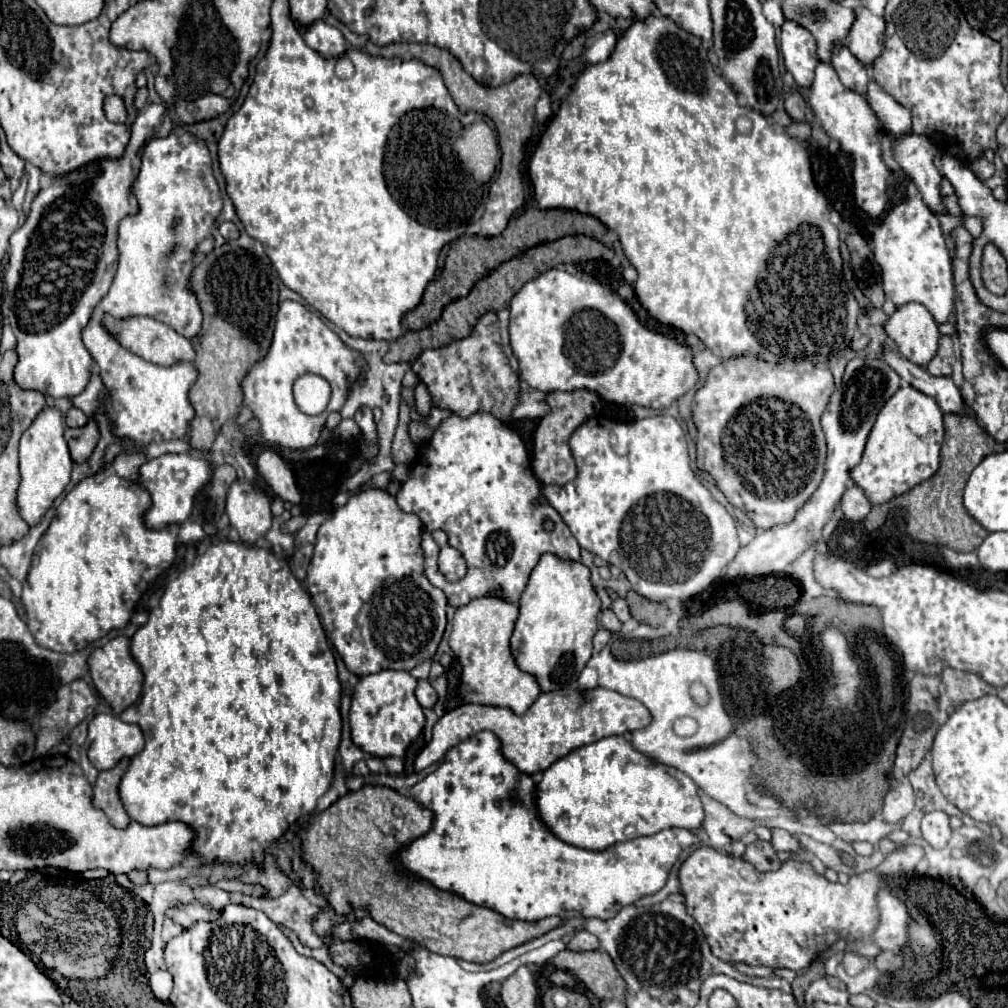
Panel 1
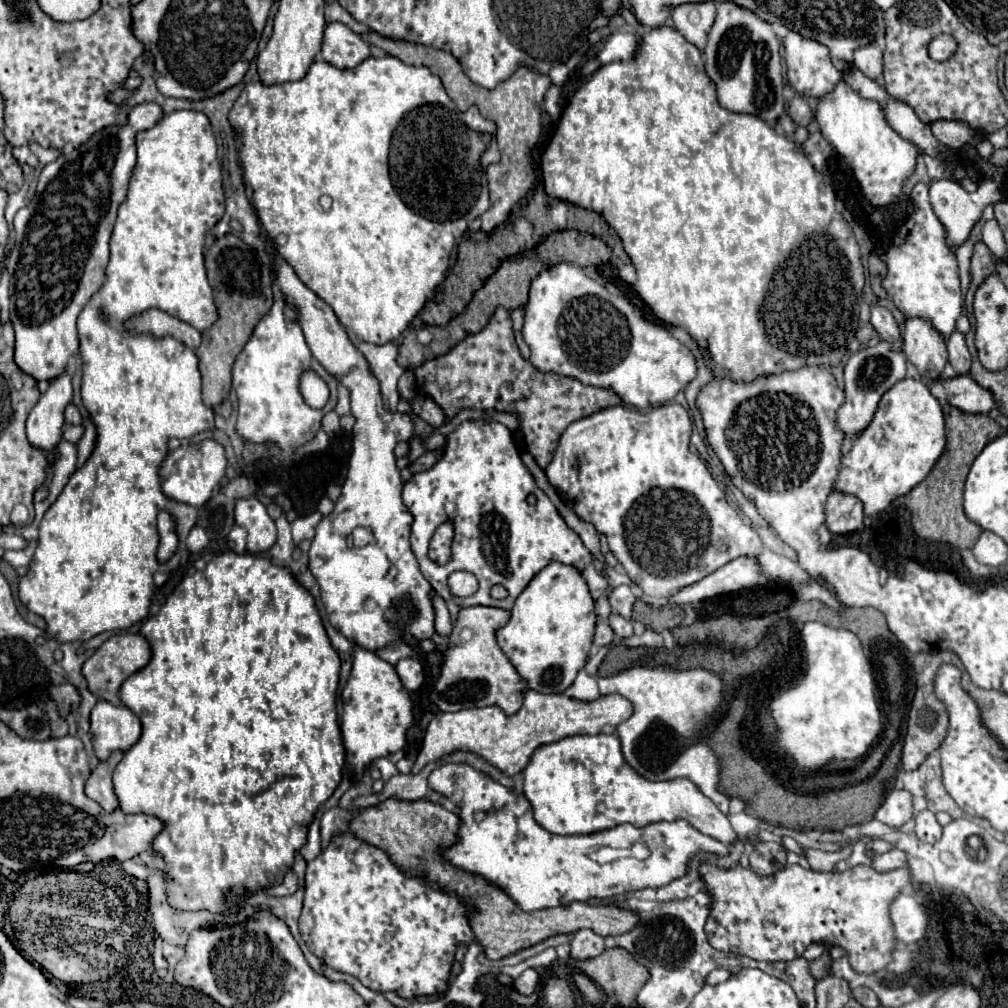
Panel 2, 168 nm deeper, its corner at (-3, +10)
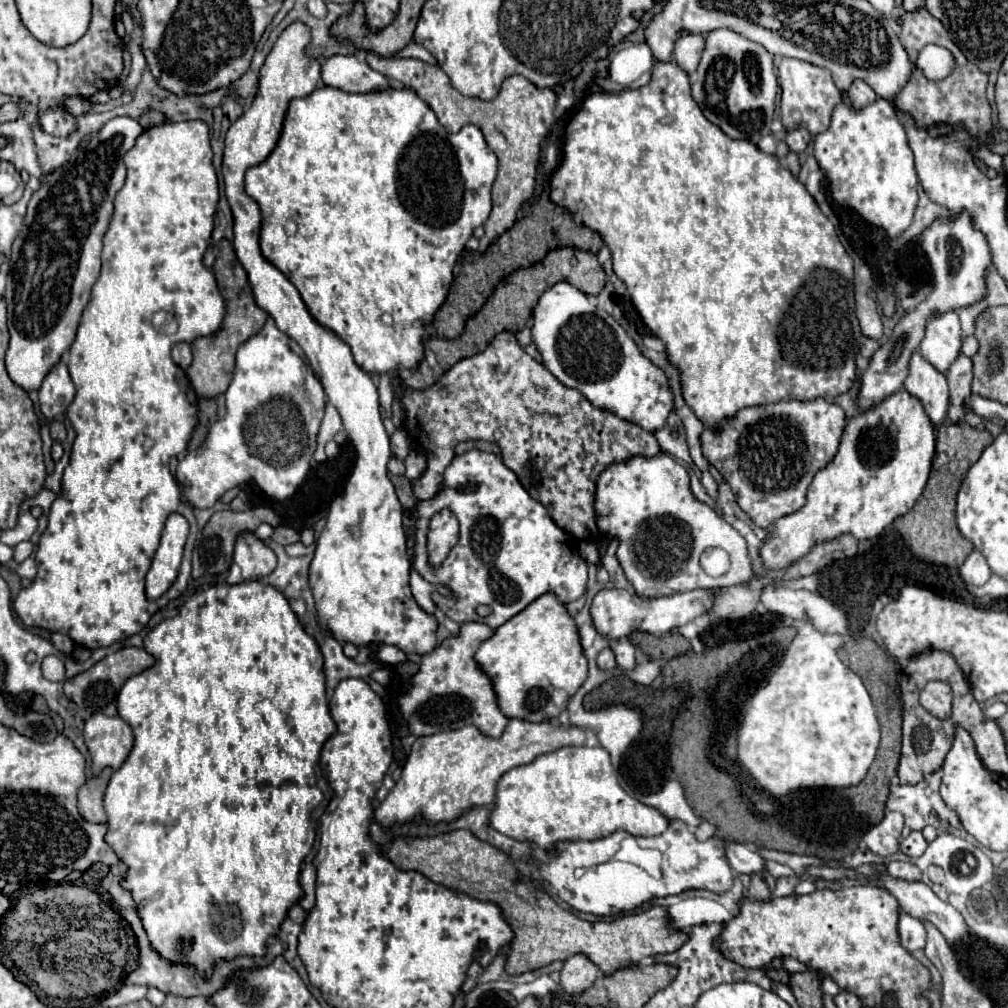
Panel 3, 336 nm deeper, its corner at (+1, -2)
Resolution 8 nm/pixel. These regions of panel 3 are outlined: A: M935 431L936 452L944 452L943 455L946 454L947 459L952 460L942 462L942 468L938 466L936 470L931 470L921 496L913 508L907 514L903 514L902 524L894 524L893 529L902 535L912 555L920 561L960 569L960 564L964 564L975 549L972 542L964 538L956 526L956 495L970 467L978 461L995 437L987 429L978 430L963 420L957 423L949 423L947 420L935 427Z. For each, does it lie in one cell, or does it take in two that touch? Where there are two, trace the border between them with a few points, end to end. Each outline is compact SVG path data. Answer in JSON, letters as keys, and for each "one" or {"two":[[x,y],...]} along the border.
{"A":"one"}

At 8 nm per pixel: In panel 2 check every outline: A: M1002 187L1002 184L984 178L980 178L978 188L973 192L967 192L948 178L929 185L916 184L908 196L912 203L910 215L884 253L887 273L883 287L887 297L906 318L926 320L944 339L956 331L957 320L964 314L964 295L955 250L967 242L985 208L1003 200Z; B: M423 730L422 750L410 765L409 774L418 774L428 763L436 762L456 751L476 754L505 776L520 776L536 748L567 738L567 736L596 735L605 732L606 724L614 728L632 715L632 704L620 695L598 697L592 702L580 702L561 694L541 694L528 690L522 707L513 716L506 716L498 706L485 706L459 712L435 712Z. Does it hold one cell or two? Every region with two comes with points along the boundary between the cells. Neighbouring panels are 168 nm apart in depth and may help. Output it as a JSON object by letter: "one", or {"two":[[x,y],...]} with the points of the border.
{"A":{"two":[[929,185],[928,199],[932,211],[945,230],[945,243],[954,251]]},"B":"one"}

